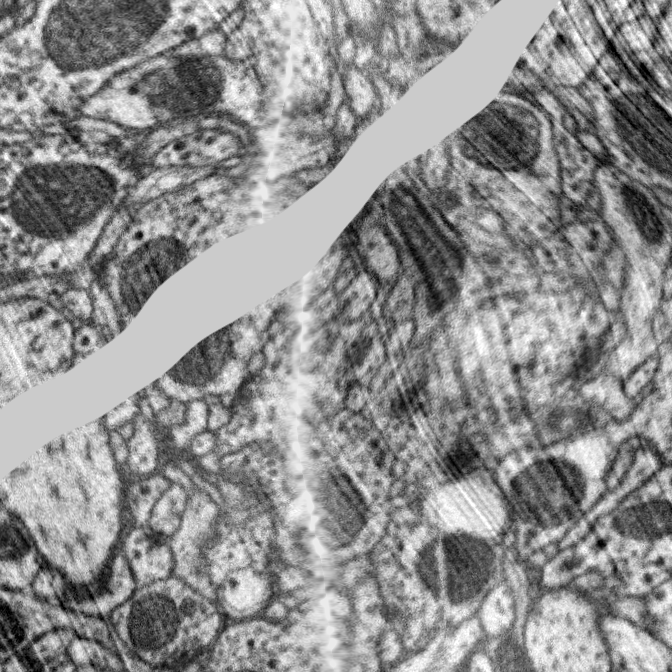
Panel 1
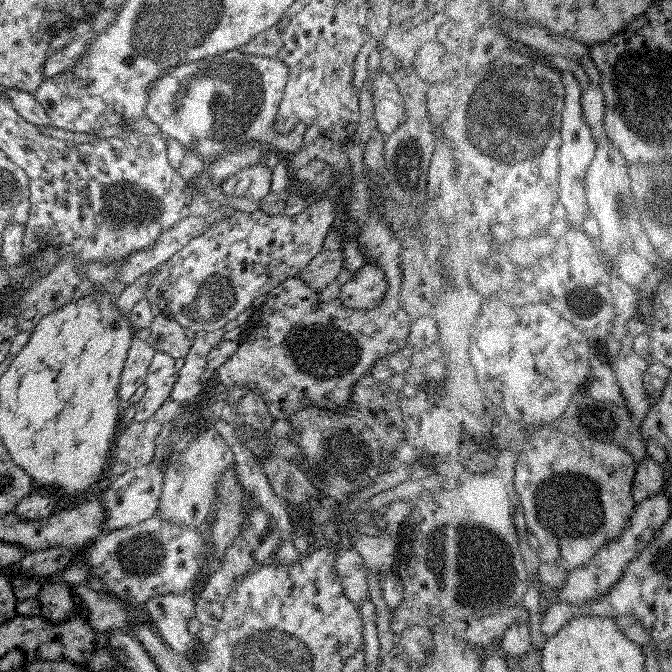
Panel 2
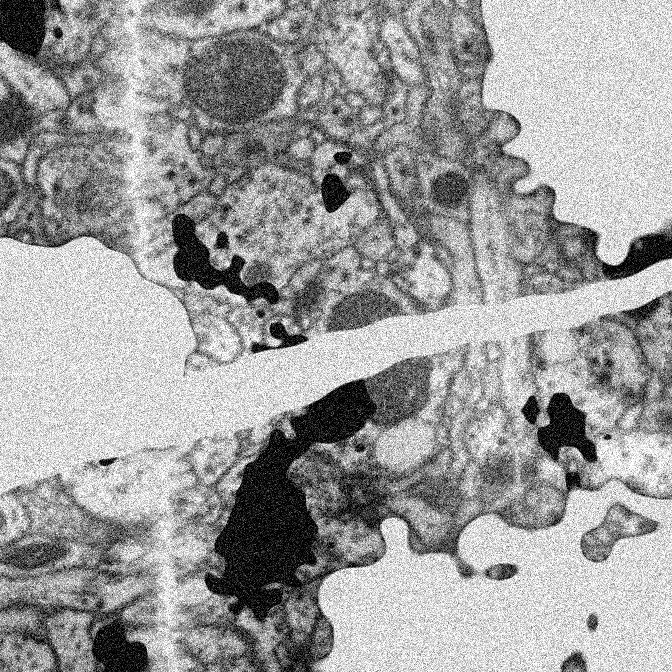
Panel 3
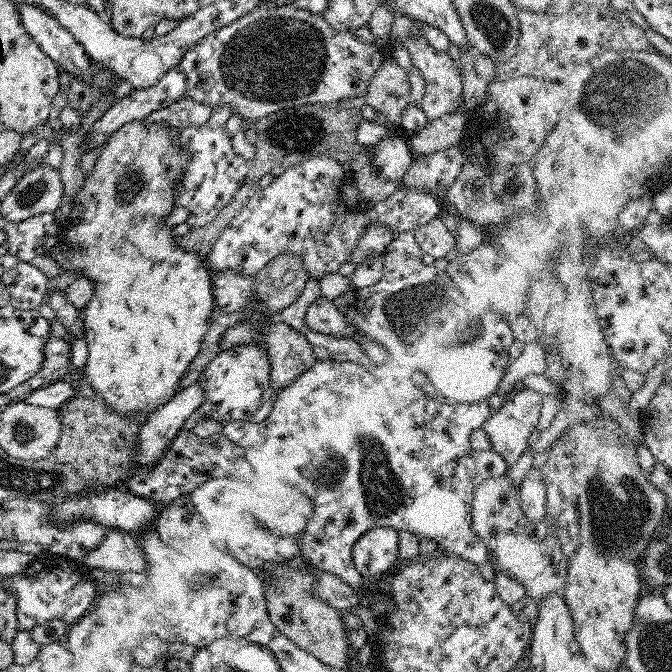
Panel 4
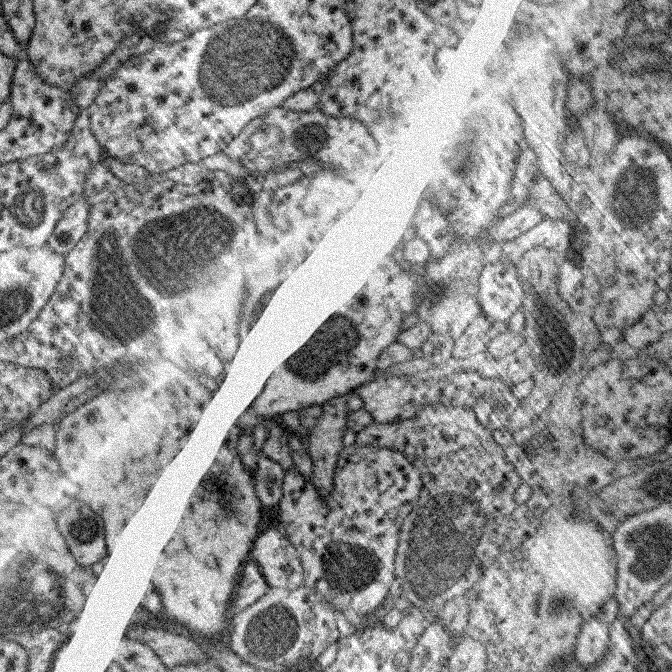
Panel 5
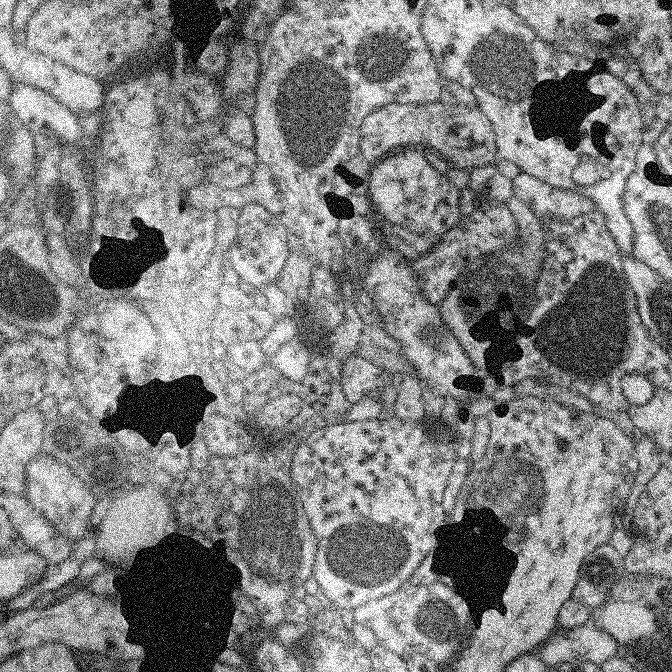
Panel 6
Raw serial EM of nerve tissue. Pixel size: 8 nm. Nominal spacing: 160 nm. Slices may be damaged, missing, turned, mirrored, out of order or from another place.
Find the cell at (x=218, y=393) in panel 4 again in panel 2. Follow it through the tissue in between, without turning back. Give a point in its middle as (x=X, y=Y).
(x=159, y=381)

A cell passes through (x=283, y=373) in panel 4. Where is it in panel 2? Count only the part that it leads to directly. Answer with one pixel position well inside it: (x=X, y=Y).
(x=166, y=336)

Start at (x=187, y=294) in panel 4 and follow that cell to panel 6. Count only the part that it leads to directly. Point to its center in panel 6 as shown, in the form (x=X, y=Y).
(x=553, y=477)

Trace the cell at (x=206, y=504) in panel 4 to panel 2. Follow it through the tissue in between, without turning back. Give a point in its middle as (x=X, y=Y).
(x=131, y=497)

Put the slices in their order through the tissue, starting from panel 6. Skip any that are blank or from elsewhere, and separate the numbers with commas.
6, 5, 1, 2, 3, 4

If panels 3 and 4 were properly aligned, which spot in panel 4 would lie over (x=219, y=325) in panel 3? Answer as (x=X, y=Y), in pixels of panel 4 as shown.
(x=273, y=323)

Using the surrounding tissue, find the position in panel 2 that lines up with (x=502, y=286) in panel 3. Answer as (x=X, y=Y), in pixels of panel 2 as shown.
(x=458, y=305)

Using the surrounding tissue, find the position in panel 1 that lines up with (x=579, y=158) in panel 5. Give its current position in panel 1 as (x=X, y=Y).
(x=396, y=69)

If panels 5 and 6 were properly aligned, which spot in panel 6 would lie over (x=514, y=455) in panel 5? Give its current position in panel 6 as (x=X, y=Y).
(x=210, y=421)

